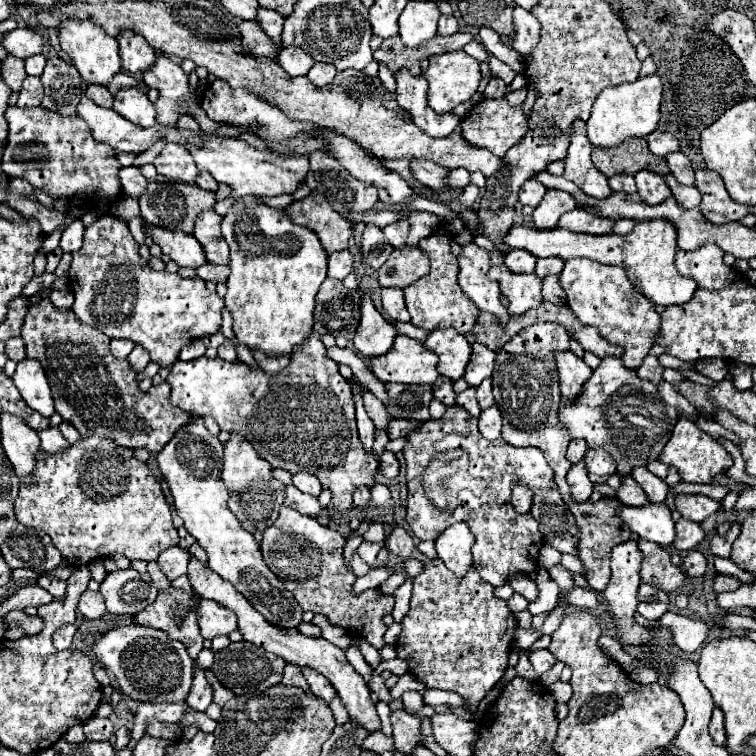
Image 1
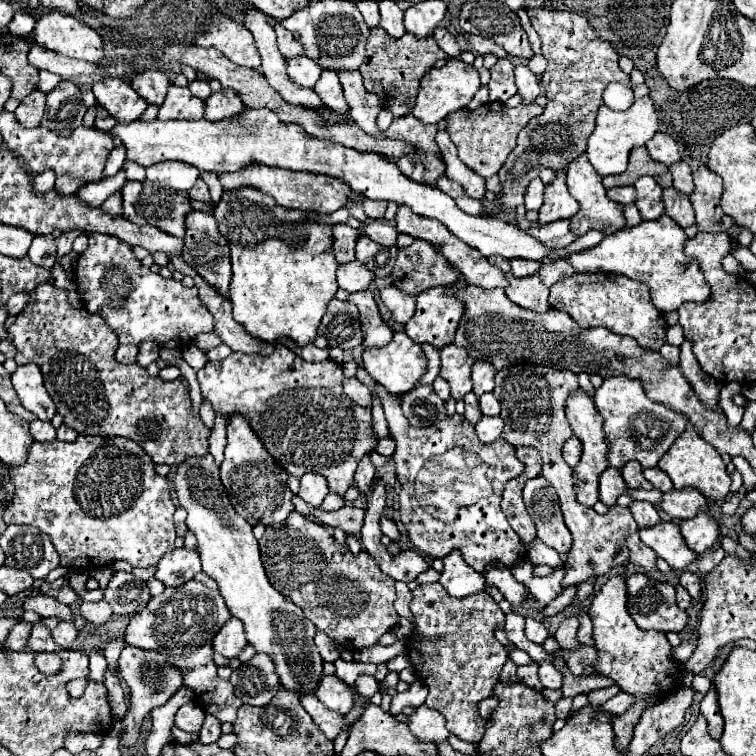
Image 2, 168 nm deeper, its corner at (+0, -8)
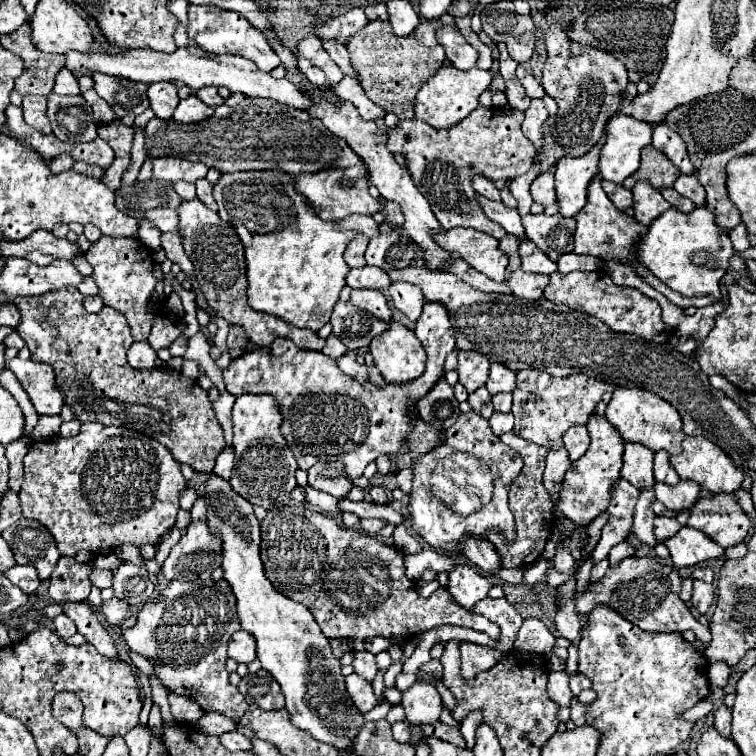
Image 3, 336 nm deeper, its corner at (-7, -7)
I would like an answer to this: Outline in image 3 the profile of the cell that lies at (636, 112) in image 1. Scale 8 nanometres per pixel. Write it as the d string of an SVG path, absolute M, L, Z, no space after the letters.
M617 113L607 121L605 129L607 133L599 155L599 173L605 181L623 183L623 179L639 169L639 153L651 143L655 127Z

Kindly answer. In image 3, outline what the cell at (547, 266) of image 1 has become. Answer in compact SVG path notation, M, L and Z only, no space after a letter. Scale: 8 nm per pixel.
M563 253L557 259L559 273L567 275L571 271L597 271L601 267L601 259L593 255L575 255L575 253Z

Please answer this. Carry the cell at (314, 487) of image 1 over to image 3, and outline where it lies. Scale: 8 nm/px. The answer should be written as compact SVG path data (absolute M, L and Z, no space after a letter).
M339 461L331 463L315 463L309 471L309 485L317 491L331 493L337 499L343 499L353 487L345 475L345 467Z

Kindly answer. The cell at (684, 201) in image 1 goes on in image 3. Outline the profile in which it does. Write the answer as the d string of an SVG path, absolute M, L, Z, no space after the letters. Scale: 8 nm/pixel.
M665 189L665 191L661 191L661 195L663 195L675 209L679 209L679 211L683 211L683 213L691 213L691 211L695 209L695 203L693 203L691 199L675 193L673 189Z

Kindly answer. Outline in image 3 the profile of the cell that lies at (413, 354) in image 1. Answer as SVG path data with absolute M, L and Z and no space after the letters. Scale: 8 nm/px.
M391 321L389 329L371 341L369 351L387 383L411 383L425 371L425 349L421 341L397 321Z

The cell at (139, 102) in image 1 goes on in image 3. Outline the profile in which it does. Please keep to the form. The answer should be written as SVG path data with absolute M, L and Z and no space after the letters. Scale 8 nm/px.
M95 73L93 81L95 81L97 95L109 103L109 107L115 111L119 119L127 113L139 115L149 107L149 99L145 93L147 85L143 83L119 79L105 73Z

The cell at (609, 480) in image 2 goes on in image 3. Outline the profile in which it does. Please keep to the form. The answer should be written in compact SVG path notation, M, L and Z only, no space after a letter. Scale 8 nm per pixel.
M617 479L611 489L611 503L609 503L609 521L601 531L601 539L595 547L595 553L591 555L593 565L599 561L607 559L609 551L613 545L621 543L631 535L631 525L633 525L633 511L635 503L639 499L639 489L633 487L625 479Z

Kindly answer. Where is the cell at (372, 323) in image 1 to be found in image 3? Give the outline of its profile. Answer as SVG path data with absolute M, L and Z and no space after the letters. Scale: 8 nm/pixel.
M359 289L351 293L351 303L355 307L365 309L371 315L377 315L379 321L391 321L391 309L387 305L387 299L381 291L371 291L371 289Z

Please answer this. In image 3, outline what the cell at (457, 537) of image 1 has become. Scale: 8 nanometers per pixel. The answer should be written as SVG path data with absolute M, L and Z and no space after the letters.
M457 565L455 571L449 573L447 589L465 609L471 609L477 601L485 599L491 587L493 585L489 583L489 579L477 573L471 565Z

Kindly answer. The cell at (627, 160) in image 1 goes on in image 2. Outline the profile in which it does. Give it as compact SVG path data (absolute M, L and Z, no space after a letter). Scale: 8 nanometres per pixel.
M644 146L632 148L632 152L630 152L630 162L628 162L628 168L626 168L624 174L620 174L620 176L606 176L602 184L604 184L604 188L630 186L630 184L634 184L636 178L640 178L640 176L644 176L644 174L654 176L656 182L658 182L662 188L672 186L672 176L670 176L670 172L668 172L668 168L666 168L664 164L660 164L660 162L654 162Z

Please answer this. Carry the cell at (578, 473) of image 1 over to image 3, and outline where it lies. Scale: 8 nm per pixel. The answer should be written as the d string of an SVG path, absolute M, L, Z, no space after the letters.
M593 413L591 419L587 421L587 429L589 429L591 445L579 461L571 463L571 469L563 479L563 491L559 495L561 513L567 519L571 519L575 525L591 523L599 513L607 509L611 499L609 489L621 477L619 471L621 471L621 459L623 459L623 439L619 431L615 431L615 427L607 423L607 417L601 417L597 413Z

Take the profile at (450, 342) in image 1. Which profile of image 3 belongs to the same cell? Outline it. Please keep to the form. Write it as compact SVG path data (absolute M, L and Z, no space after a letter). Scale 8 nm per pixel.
M459 351L457 361L459 361L459 367L457 367L459 383L469 393L485 385L489 377L489 359L485 355L479 355L477 351Z

